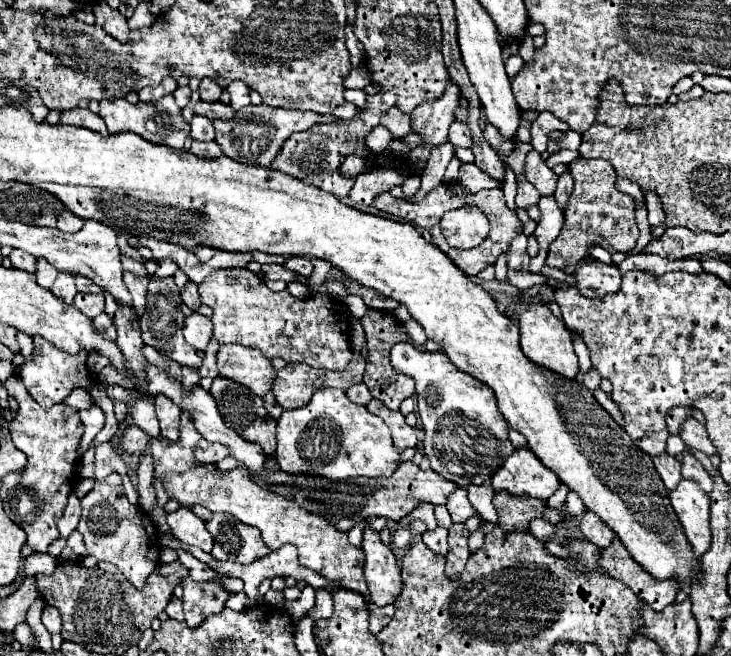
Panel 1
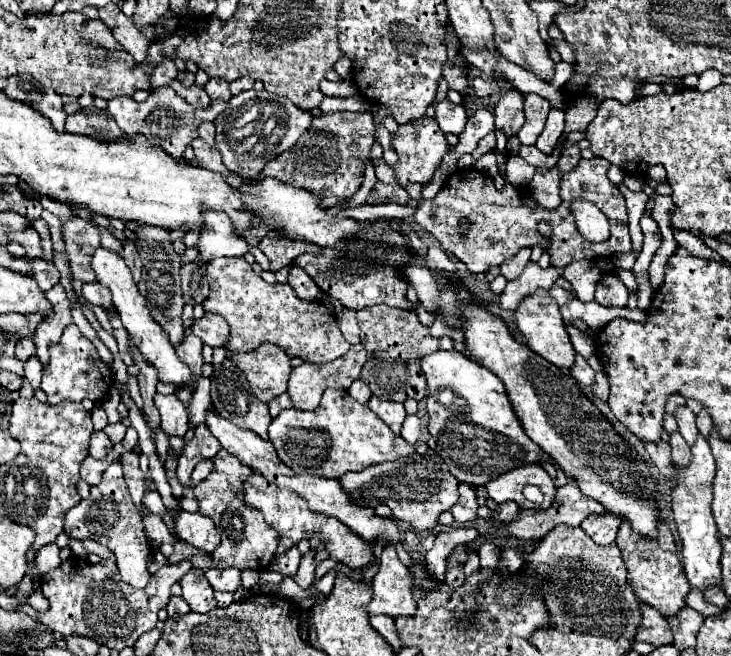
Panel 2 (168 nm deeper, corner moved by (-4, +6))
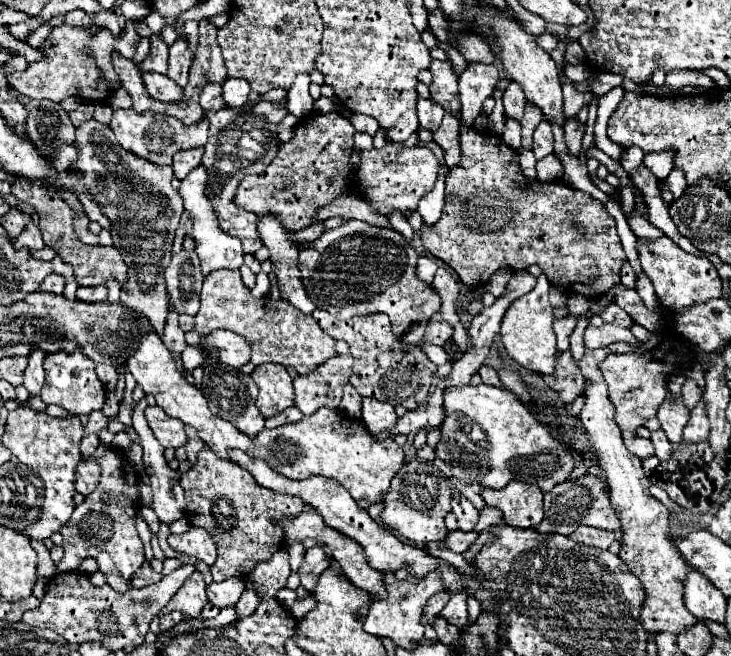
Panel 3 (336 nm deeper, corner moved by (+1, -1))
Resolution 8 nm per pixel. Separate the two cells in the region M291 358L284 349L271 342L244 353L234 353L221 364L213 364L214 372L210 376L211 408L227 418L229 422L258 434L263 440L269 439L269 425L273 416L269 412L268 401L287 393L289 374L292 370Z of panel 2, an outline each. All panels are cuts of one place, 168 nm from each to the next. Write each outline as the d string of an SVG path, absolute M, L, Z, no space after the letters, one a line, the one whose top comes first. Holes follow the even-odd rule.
M271 342L244 353L234 353L227 360L240 367L260 402L268 403L271 398L287 393L291 358L284 349Z
M225 359L221 364L213 364L214 372L210 376L211 387L211 408L227 418L229 422L245 428L253 433L258 434L263 440L269 439L269 425L273 420L273 416L269 412L267 403L260 402L254 395L246 375L240 367L235 366L231 360Z

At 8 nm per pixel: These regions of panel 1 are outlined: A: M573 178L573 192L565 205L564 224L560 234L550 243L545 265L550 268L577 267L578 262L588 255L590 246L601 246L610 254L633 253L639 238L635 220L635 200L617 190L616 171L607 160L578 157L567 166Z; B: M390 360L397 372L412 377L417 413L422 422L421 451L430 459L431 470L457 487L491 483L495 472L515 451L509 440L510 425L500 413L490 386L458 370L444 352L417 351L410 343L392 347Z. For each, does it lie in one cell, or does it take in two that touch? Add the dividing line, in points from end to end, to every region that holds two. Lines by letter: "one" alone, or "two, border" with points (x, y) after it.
A: one
B: one

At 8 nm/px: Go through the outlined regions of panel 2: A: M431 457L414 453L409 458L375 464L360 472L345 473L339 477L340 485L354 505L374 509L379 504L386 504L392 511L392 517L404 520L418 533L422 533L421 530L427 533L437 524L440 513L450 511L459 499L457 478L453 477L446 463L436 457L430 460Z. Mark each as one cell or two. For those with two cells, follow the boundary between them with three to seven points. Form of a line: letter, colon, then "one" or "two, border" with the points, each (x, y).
A: one

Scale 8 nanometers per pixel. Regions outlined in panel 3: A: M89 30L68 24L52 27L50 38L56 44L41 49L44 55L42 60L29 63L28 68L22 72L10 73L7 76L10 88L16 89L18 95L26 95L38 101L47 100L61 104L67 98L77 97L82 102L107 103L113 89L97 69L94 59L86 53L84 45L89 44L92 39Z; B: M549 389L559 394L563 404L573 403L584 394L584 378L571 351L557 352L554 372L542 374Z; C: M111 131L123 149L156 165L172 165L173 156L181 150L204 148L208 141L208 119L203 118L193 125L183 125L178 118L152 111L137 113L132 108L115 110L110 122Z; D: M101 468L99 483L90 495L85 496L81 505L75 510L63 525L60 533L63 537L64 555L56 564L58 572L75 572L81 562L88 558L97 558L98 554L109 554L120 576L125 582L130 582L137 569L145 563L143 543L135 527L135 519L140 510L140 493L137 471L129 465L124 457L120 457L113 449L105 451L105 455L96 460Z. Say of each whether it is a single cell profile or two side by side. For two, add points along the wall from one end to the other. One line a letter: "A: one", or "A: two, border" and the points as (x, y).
A: one
B: one
C: one
D: one

